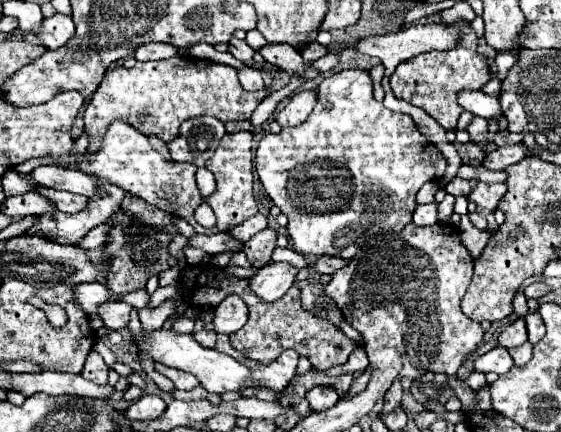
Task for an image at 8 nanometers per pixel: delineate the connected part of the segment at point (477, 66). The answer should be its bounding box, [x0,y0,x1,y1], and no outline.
[390,20,492,130]

